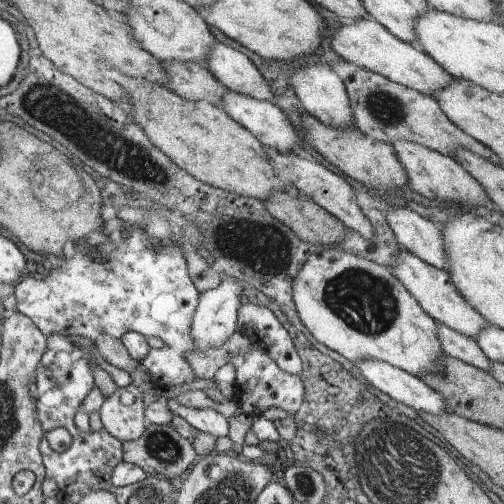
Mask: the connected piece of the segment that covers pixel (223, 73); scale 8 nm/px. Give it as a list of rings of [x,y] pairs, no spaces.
[[[215,42],[210,57],[203,65],[222,84],[223,88],[262,101],[270,101],[272,92],[256,66],[232,46]]]

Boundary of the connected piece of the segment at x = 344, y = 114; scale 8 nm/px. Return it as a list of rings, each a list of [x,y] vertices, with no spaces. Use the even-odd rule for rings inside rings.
[[[310,64],[310,66],[298,68],[290,77],[289,86],[294,89],[304,110],[324,126],[334,129],[355,128],[347,91],[338,74],[328,64]]]

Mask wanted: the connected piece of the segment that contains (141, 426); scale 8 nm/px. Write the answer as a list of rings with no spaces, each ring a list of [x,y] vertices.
[[[133,384],[118,388],[99,412],[103,428],[122,444],[138,440],[146,431],[142,394]]]

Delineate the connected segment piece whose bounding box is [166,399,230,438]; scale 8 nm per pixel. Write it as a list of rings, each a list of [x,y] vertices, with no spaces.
[[[174,399],[166,400],[172,413],[184,418],[198,431],[211,434],[217,438],[228,437],[230,424],[227,417],[220,412],[219,405],[196,409],[178,404]]]

